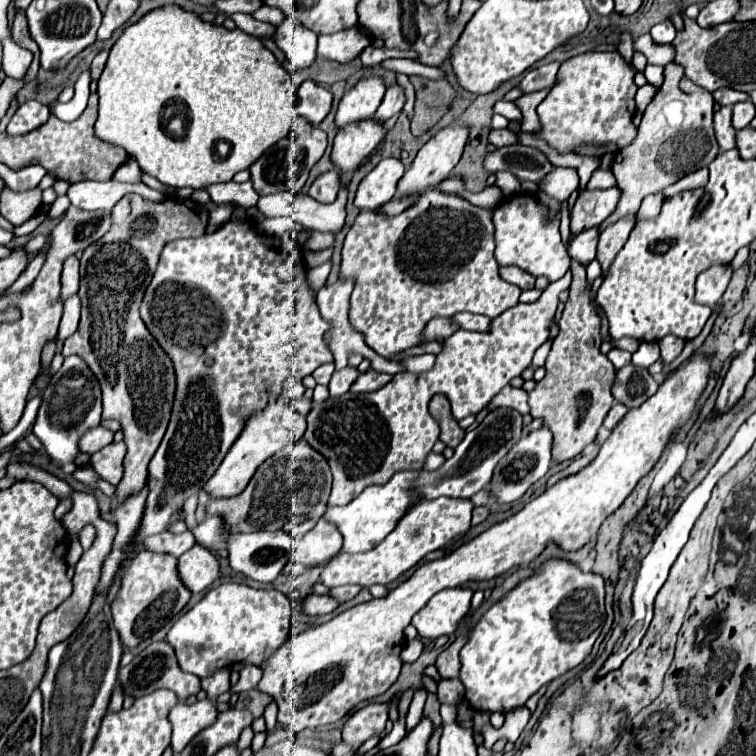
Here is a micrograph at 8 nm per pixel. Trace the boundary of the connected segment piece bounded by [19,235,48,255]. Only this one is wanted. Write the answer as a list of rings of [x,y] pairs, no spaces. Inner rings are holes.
[[[38,235],[29,241],[29,246],[21,246],[20,249],[25,250],[28,253],[37,254],[41,249],[48,244],[48,237]]]

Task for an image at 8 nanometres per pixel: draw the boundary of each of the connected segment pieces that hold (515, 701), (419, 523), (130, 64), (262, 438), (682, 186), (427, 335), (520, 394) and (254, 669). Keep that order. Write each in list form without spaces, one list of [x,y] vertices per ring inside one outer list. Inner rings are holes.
[[[550,557],[538,567],[534,575],[522,579],[512,591],[496,601],[474,625],[468,643],[460,651],[460,681],[466,687],[464,699],[470,701],[472,709],[486,713],[508,713],[510,709],[522,707],[540,687],[574,669],[590,655],[604,621],[604,577],[592,571],[584,573],[576,563],[568,559]]]
[[[436,497],[434,501],[416,501],[406,515],[398,521],[394,531],[374,549],[366,553],[338,553],[328,563],[320,567],[320,581],[330,587],[340,585],[360,585],[370,587],[374,583],[388,585],[398,579],[404,571],[414,567],[426,553],[444,547],[458,535],[468,533],[472,519],[474,503],[472,499],[454,499],[454,497]]]
[[[164,5],[164,7],[152,9],[146,15],[142,15],[142,19],[138,19],[134,25],[130,25],[122,31],[120,39],[112,45],[106,67],[98,79],[98,97],[100,97],[100,113],[98,113],[98,121],[96,121],[96,137],[106,143],[124,147],[138,161],[142,171],[156,177],[160,183],[176,187],[176,189],[180,189],[180,187],[200,189],[200,187],[208,187],[212,183],[226,183],[234,177],[234,173],[248,169],[268,147],[272,147],[276,141],[286,137],[286,133],[290,133],[290,121],[296,115],[296,105],[298,105],[298,89],[292,83],[290,73],[278,63],[274,53],[268,51],[258,37],[250,37],[250,35],[242,33],[240,29],[230,31],[222,25],[202,21],[198,13],[186,11],[178,5]],[[220,143],[228,145],[228,155],[224,155],[224,157],[218,153]]]
[[[280,395],[276,401],[268,403],[266,409],[260,409],[258,413],[252,413],[246,419],[246,429],[238,435],[238,441],[234,441],[234,449],[224,457],[222,465],[214,473],[214,477],[206,483],[206,491],[214,497],[234,497],[238,495],[248,481],[252,479],[252,473],[274,453],[282,451],[286,445],[292,445],[304,437],[306,431],[306,417],[296,413],[290,407],[290,399],[286,395]]]
[[[702,167],[702,169],[694,171],[694,173],[688,173],[686,177],[682,177],[678,183],[670,185],[668,189],[664,189],[664,191],[660,193],[660,197],[664,197],[664,195],[676,195],[676,193],[686,191],[686,189],[702,187],[702,185],[706,185],[706,179],[708,179],[708,169],[706,169],[706,167]]]
[[[442,317],[432,319],[432,321],[426,323],[426,327],[424,327],[424,331],[422,331],[422,343],[420,343],[420,345],[430,343],[430,341],[436,341],[436,339],[446,339],[446,337],[450,337],[456,329],[458,329],[458,327],[456,327],[450,319],[442,319]]]
[[[506,385],[498,395],[496,395],[496,405],[498,407],[510,407],[520,411],[522,415],[530,415],[530,407],[528,407],[528,391],[524,389],[516,389]]]
[[[246,665],[239,674],[237,684],[230,689],[232,693],[240,694],[254,688],[262,677],[262,670],[258,666]]]

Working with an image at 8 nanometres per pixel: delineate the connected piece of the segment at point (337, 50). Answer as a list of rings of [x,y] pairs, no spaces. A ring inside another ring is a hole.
[[[352,27],[346,31],[338,31],[334,35],[318,37],[318,57],[326,57],[338,63],[348,63],[356,59],[364,47],[372,43],[372,35],[368,29]]]

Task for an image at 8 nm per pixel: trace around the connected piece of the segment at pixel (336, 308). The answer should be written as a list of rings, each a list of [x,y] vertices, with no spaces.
[[[336,281],[334,285],[324,285],[320,291],[318,291],[318,297],[316,297],[316,303],[318,303],[318,309],[322,313],[322,317],[328,321],[330,329],[326,331],[326,345],[330,345],[330,351],[334,355],[334,363],[336,363],[336,369],[342,369],[348,365],[348,359],[350,355],[362,355],[366,359],[370,359],[372,363],[372,369],[376,371],[384,371],[384,373],[390,373],[390,375],[396,375],[402,371],[402,367],[396,363],[396,361],[390,361],[390,359],[384,359],[380,357],[378,353],[374,353],[374,349],[370,351],[370,347],[366,345],[362,333],[358,333],[354,329],[354,325],[350,325],[350,317],[348,317],[348,309],[350,309],[350,293],[352,293],[352,281]]]

